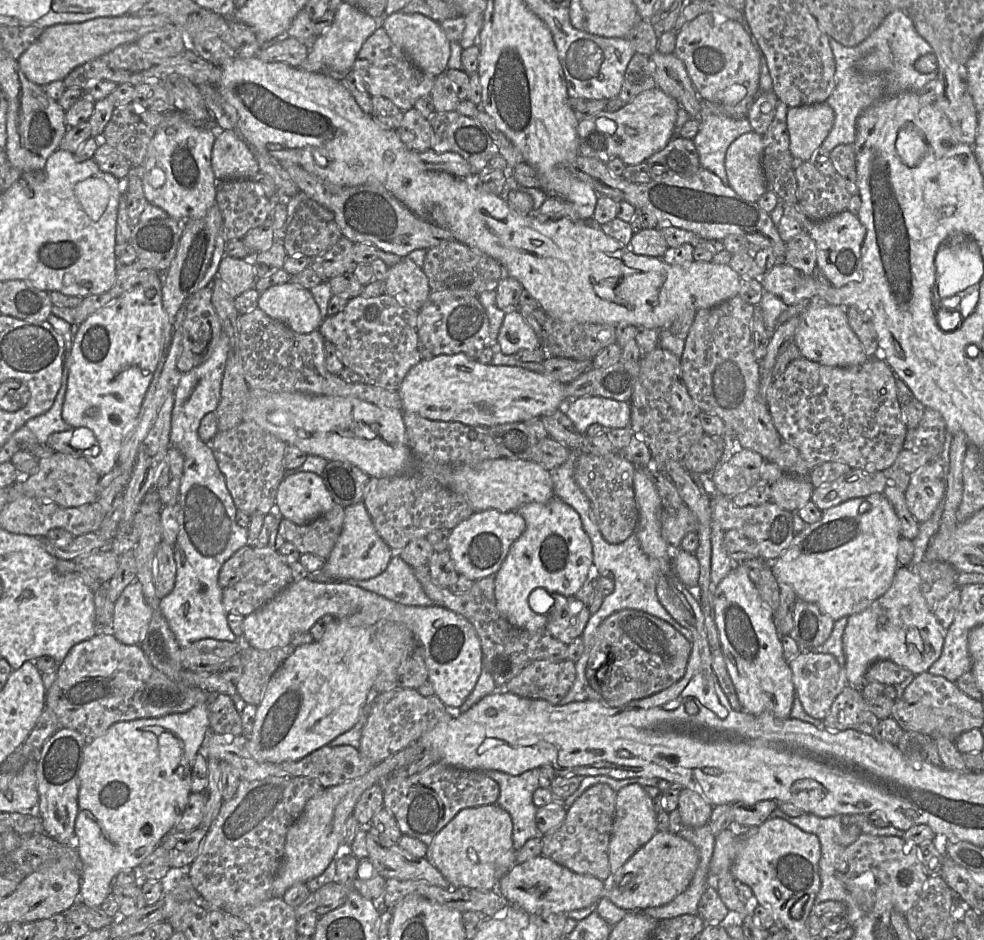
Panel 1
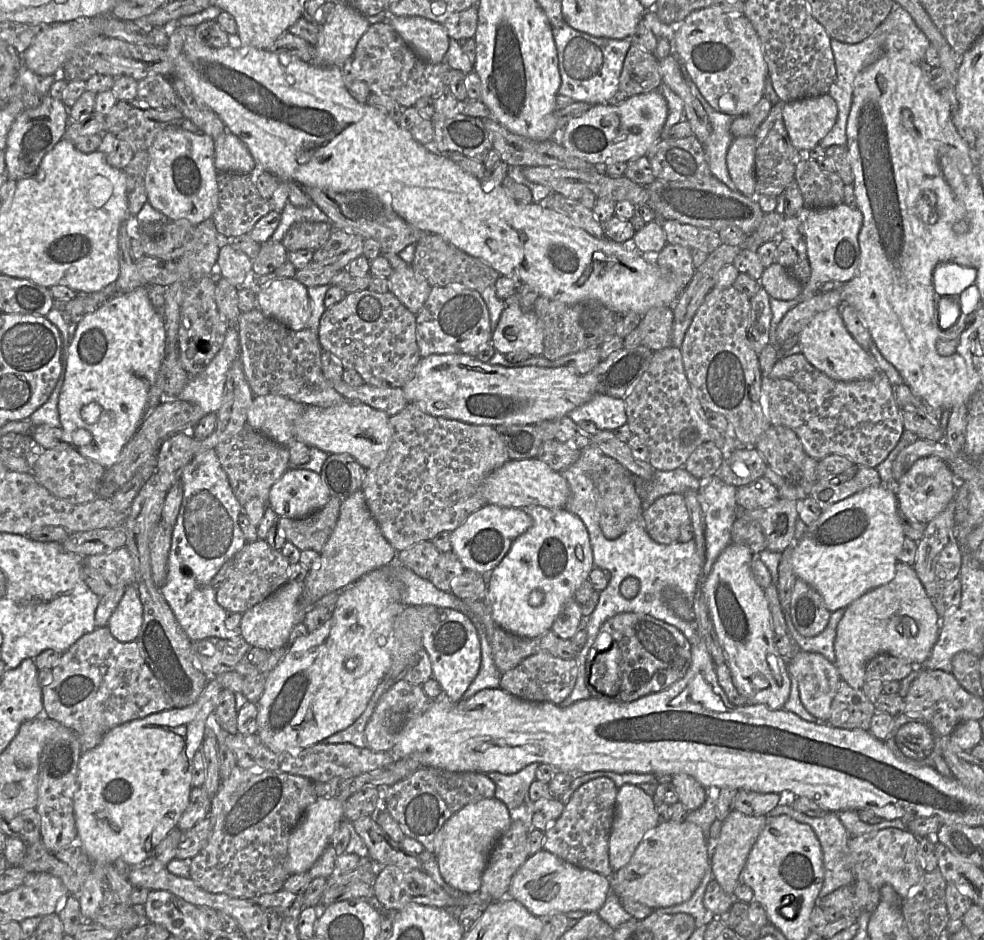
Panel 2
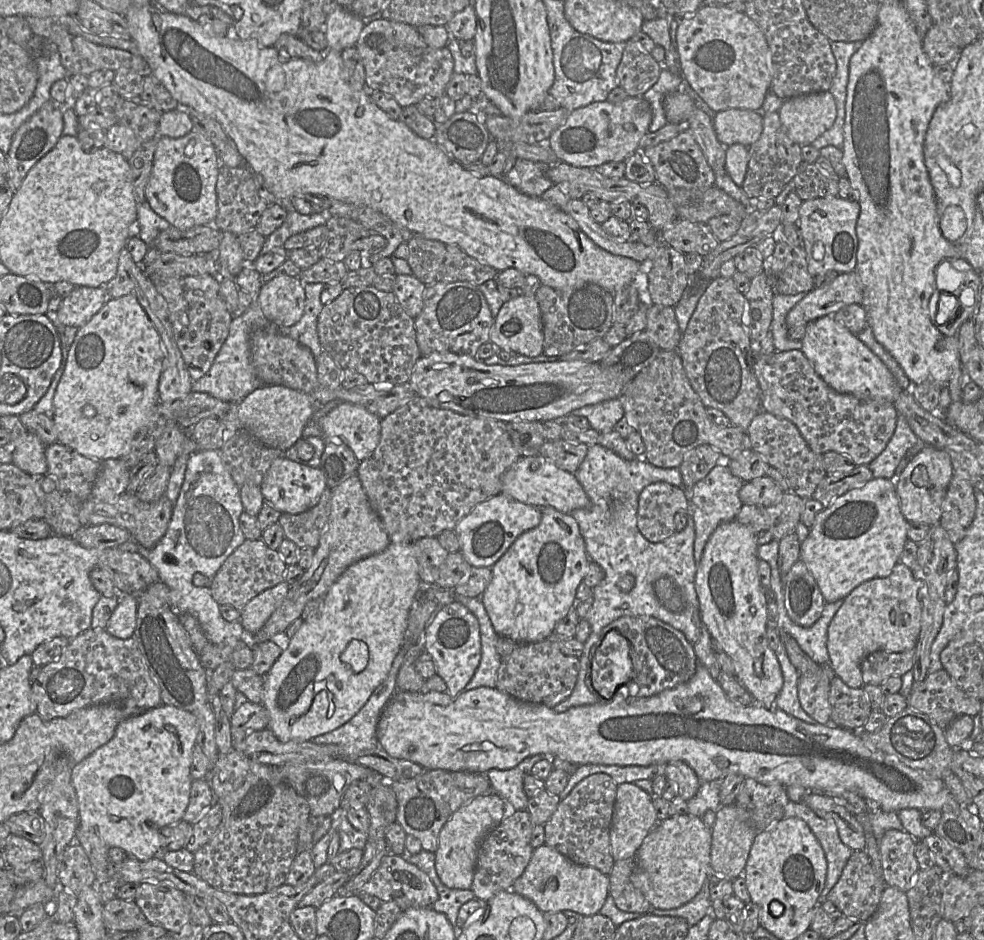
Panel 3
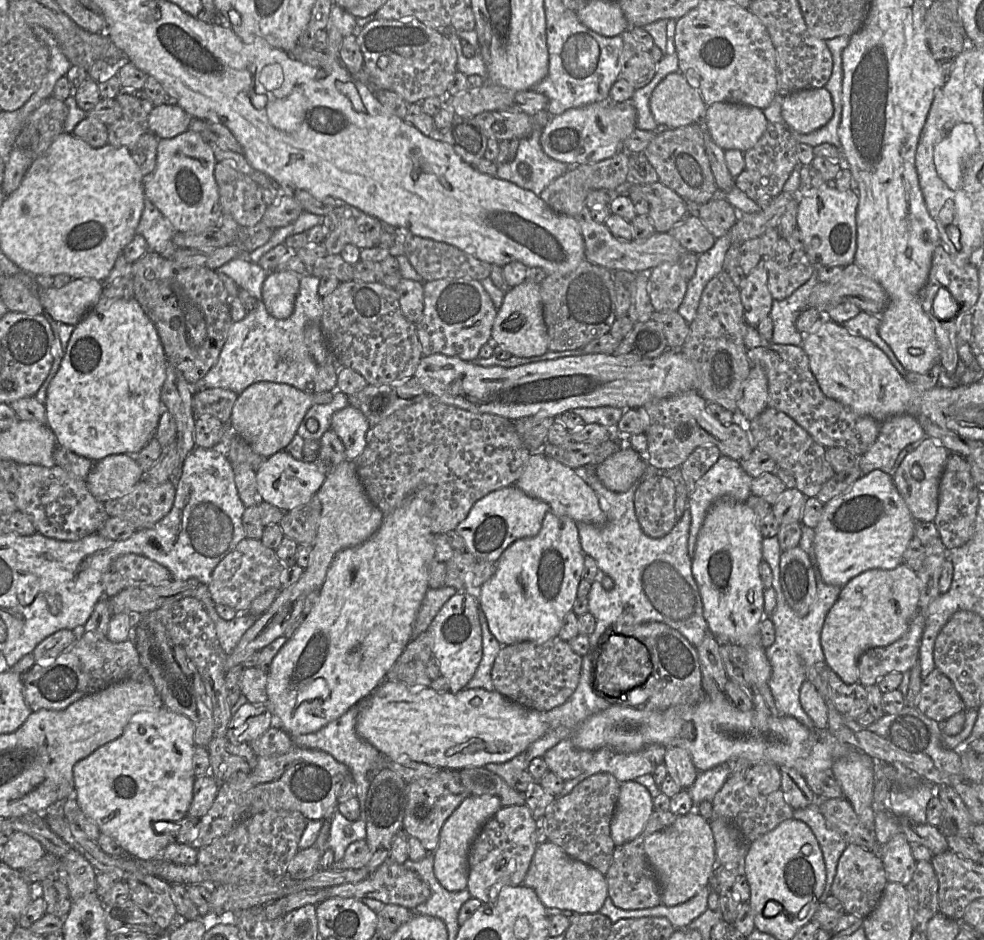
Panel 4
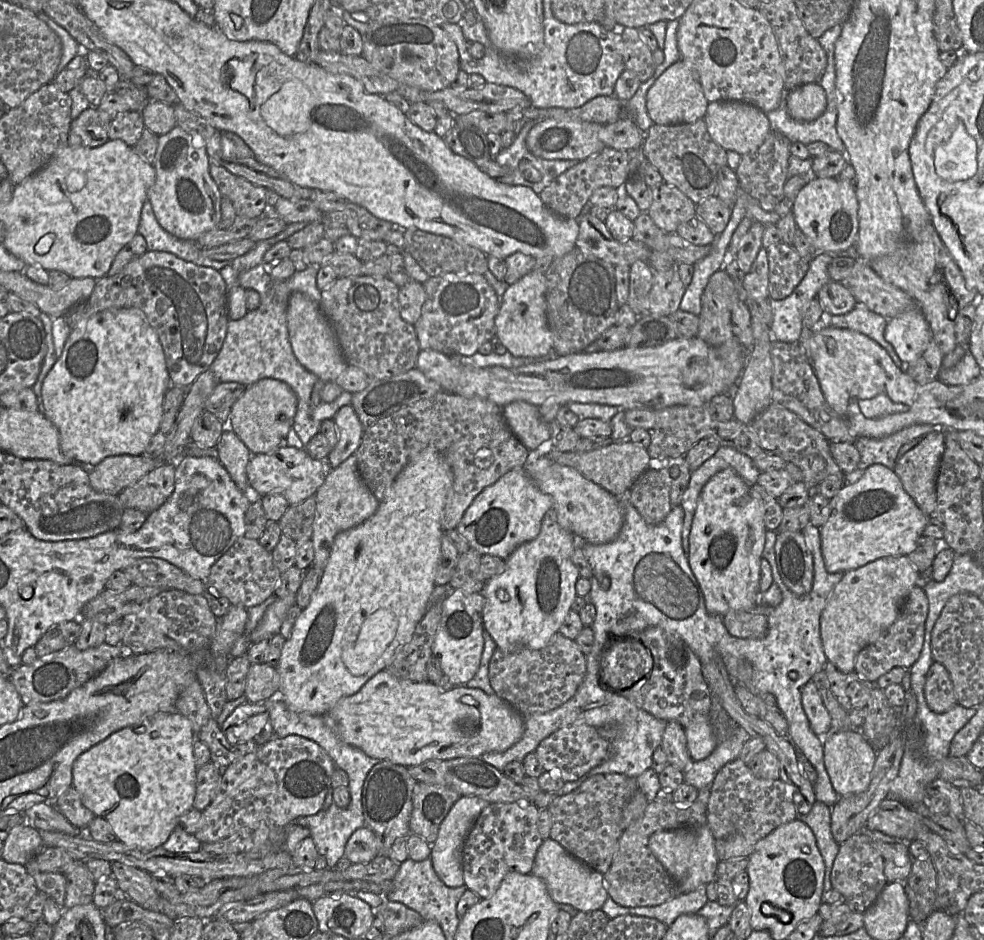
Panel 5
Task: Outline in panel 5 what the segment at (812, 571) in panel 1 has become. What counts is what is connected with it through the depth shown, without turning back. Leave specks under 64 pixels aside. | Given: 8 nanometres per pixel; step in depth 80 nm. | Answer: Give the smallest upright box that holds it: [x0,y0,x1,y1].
[820,464,931,573]

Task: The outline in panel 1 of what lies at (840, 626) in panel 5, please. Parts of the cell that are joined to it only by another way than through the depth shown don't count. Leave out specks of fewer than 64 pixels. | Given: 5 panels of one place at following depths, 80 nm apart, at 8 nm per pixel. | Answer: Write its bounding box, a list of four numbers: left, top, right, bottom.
[843,566,945,689]

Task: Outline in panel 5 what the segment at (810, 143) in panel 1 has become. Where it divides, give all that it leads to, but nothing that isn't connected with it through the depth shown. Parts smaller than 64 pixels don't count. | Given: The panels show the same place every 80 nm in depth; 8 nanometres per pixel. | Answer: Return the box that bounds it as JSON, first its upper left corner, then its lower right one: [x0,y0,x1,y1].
[786,83,827,121]

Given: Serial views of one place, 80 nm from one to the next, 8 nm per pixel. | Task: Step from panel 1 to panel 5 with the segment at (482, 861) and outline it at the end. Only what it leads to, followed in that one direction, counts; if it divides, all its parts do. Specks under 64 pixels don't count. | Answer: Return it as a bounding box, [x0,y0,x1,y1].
[430,796,489,888]

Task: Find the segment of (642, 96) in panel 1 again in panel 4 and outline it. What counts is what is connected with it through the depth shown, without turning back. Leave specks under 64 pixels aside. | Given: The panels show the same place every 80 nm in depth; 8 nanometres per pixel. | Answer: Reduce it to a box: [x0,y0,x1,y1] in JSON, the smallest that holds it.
[540,99,636,164]

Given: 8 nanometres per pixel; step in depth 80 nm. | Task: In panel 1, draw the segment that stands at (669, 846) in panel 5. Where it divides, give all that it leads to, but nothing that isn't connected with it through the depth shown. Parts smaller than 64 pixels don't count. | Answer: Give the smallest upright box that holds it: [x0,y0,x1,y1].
[606,830,699,910]

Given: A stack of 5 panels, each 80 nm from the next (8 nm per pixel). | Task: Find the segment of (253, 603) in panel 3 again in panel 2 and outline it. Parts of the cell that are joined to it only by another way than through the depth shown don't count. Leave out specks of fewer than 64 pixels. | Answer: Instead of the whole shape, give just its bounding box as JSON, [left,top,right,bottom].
[239,582,307,651]

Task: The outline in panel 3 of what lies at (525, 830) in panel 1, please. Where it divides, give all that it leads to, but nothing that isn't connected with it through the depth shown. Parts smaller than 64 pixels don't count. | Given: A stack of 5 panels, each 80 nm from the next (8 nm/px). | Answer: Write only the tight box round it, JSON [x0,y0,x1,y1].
[484,754,545,810]

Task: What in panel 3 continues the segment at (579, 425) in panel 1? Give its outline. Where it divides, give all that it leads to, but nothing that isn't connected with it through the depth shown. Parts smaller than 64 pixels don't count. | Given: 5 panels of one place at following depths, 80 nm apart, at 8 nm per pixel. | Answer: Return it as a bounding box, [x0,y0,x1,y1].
[569,398,624,432]

